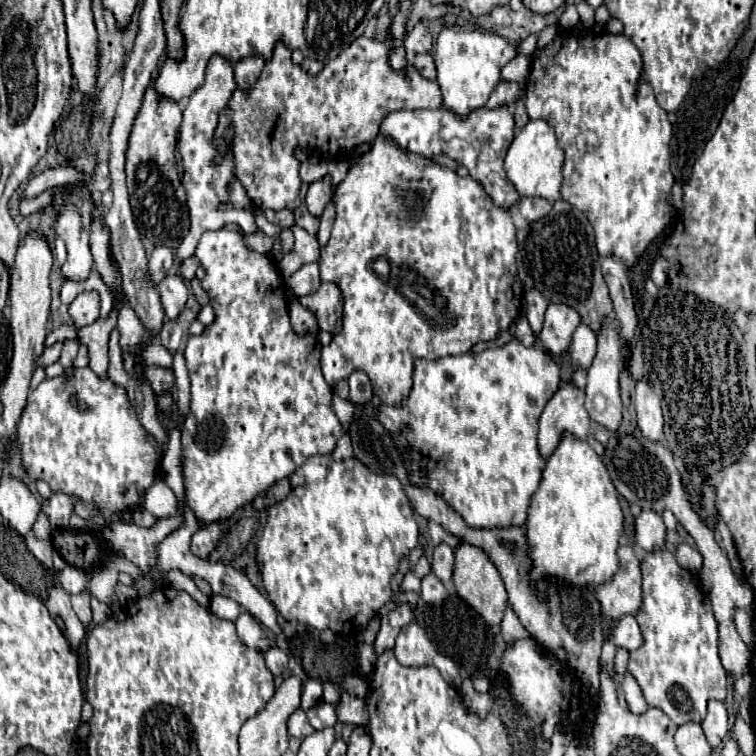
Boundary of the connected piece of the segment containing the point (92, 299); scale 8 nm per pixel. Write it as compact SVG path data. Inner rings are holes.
M85 291L83 295L77 295L75 301L69 305L69 315L71 315L75 327L79 327L79 329L97 321L97 317L99 317L99 293Z

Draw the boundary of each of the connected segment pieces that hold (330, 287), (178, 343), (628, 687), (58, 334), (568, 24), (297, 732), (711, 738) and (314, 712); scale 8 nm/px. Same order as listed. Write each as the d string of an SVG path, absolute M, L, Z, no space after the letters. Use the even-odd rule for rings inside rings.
M322 282L319 291L300 298L299 302L317 317L321 331L335 333L341 323L339 311L343 311L343 295L339 297L339 287L335 283Z
M195 295L189 297L187 301L187 307L183 309L183 315L177 319L177 321L167 321L163 325L163 331L161 331L161 343L163 347L175 355L175 353L183 353L185 345L187 345L187 339L189 339L189 325L197 319L197 313L199 313L201 305L197 303Z
M629 671L625 673L625 679L623 679L623 683L621 683L621 689L623 689L623 693L625 693L625 699L627 699L627 705L629 705L631 713L641 715L643 711L647 711L649 705L647 705L645 699L643 699L641 687L635 683L635 677L633 677Z
M63 325L63 327L57 327L57 329L53 329L49 335L47 335L47 339L45 339L45 345L49 347L51 343L55 343L55 341L59 341L59 339L73 339L77 335L77 329L73 327L73 325Z
M567 5L567 9L559 17L559 23L561 23L563 29L571 29L571 27L575 27L579 23L579 13L577 13L575 5Z
M301 709L289 717L289 735L305 739L305 713Z
M711 699L707 703L707 715L705 719L701 721L703 725L703 731L705 731L705 737L709 741L709 745L715 749L723 743L723 739L727 737L727 709L721 701L715 701Z
M329 703L313 705L313 707L307 711L307 717L309 717L309 721L311 721L311 725L313 725L315 729L333 727L335 721L337 721L337 713L335 713L333 705L329 705Z

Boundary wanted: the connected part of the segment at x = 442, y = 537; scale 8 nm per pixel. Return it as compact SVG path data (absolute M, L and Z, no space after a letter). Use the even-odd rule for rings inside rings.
M429 521L429 537L431 537L433 545L437 545L437 543L447 543L447 545L451 545L453 549L459 545L459 539L457 539L457 537L453 537L449 531L445 531L439 523L431 523L431 521Z

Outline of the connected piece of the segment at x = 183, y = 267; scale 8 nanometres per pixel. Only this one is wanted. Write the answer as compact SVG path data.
M193 255L193 257L189 257L189 259L183 259L183 261L181 261L181 265L179 265L179 275L181 275L183 279L191 281L191 279L195 277L197 267L199 267L199 259L197 259L195 255Z

